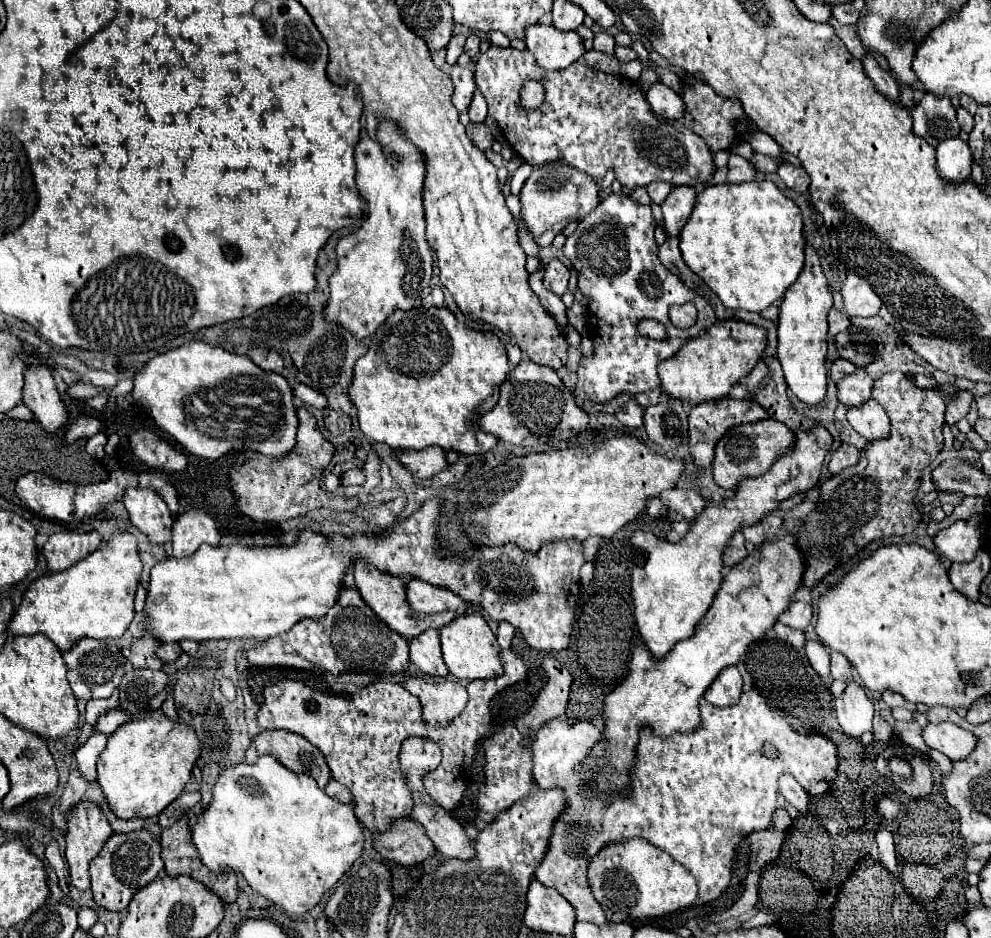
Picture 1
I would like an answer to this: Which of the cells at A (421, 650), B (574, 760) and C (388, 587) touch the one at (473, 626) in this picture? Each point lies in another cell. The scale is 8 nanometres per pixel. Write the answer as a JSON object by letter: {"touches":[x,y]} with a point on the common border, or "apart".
{"A":{"touches":[442,654]},"B":"apart","C":{"touches":[448,623]}}

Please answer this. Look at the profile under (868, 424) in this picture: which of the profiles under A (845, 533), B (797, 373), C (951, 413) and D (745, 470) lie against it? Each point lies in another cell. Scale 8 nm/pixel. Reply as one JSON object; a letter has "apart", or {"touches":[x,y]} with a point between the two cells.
{"A":{"touches":[888,419]},"B":"apart","C":"apart","D":"apart"}

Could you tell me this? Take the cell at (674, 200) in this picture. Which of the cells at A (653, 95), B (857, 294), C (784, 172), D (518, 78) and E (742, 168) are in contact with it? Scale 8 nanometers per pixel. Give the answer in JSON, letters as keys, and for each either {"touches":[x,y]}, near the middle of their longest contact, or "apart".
{"A":"apart","B":"apart","C":"apart","D":{"touches":[685,184]},"E":"apart"}

